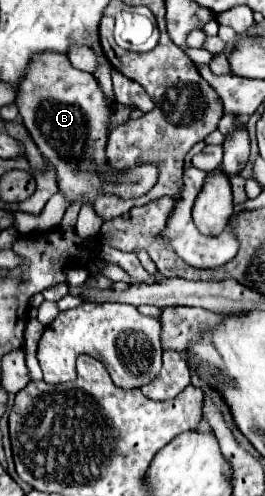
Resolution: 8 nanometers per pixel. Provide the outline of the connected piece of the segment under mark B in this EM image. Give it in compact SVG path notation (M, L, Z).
M48 51L48 53L36 53L30 59L26 67L26 75L22 77L20 83L22 85L18 85L16 105L20 109L22 123L28 129L34 143L38 145L42 157L52 161L52 165L56 167L58 187L60 191L64 191L66 197L72 197L72 201L76 201L78 197L84 197L82 201L88 203L96 199L98 191L106 191L106 193L116 193L124 199L134 199L138 195L144 195L156 183L156 175L158 175L156 165L146 165L146 167L120 171L120 173L114 173L108 167L106 163L106 137L108 135L106 133L110 129L110 107L106 105L104 93L100 91L92 73L72 67L66 55Z

